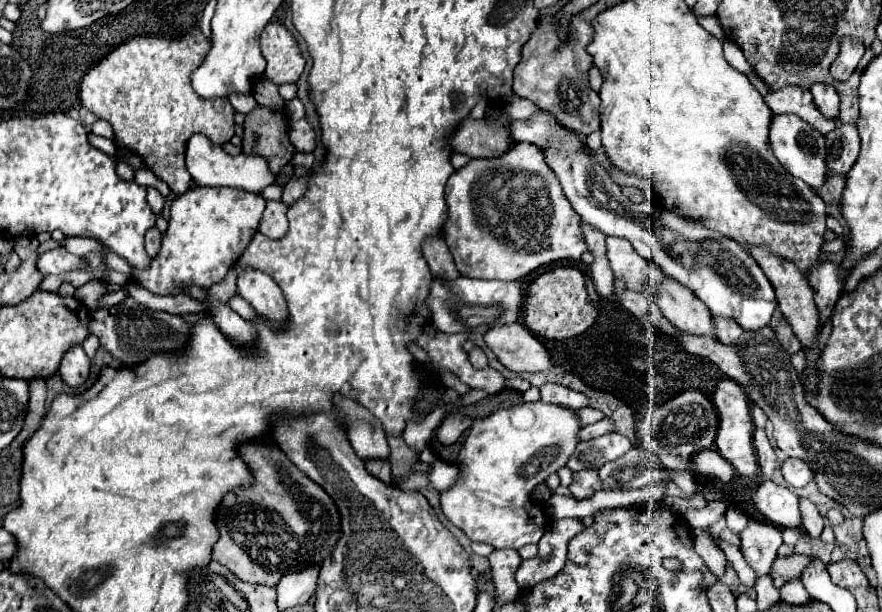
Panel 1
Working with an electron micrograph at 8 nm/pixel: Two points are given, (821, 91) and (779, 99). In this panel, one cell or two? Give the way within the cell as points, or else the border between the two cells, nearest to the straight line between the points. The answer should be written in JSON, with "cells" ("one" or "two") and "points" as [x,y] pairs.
{"cells":"two","points":[[810,89],[814,103],[817,105],[819,112],[821,112],[821,114],[823,114],[825,118],[837,120]]}

